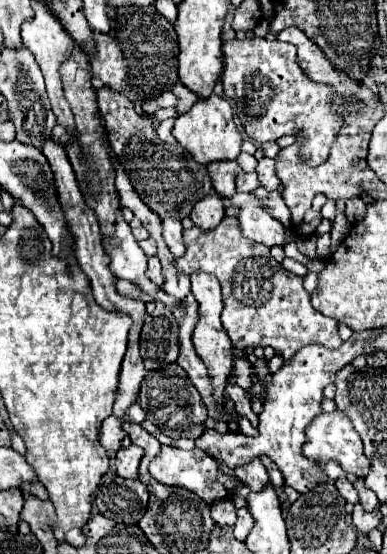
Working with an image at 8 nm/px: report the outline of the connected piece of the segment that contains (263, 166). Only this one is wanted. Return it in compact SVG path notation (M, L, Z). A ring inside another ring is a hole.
M261 158L257 162L257 176L259 176L259 182L265 190L277 190L281 186L277 174L275 174L275 160L273 158Z

